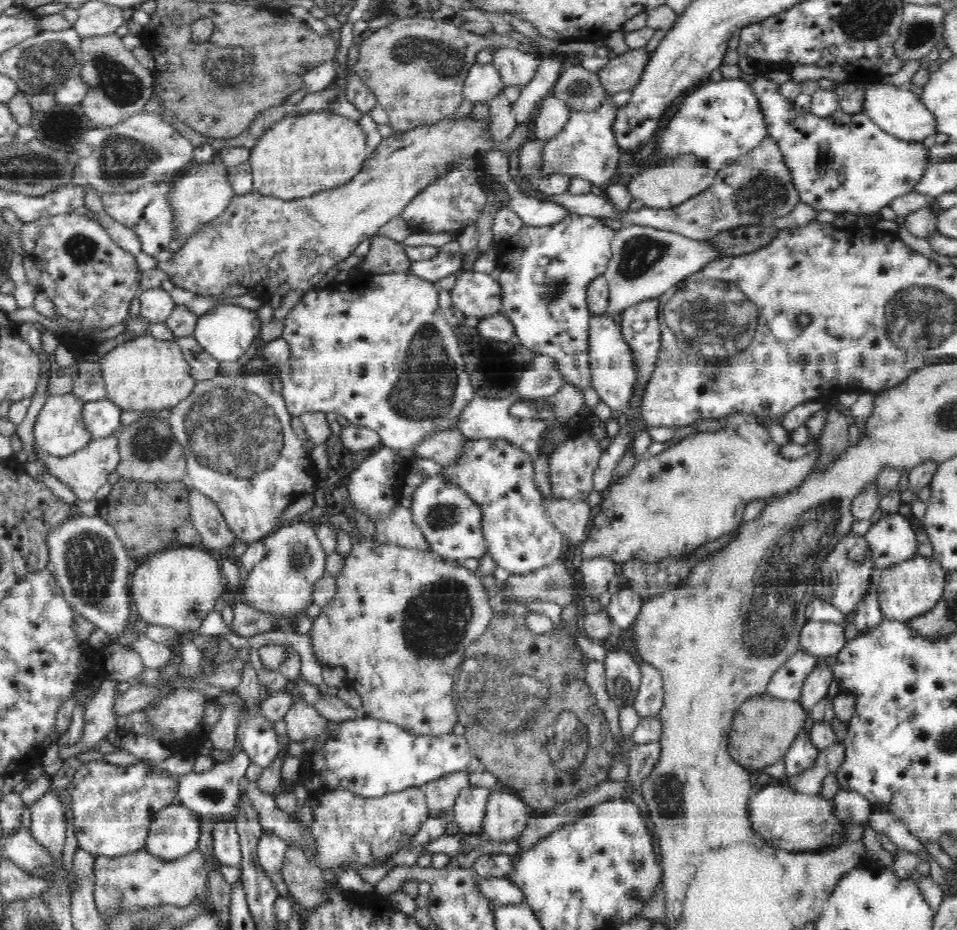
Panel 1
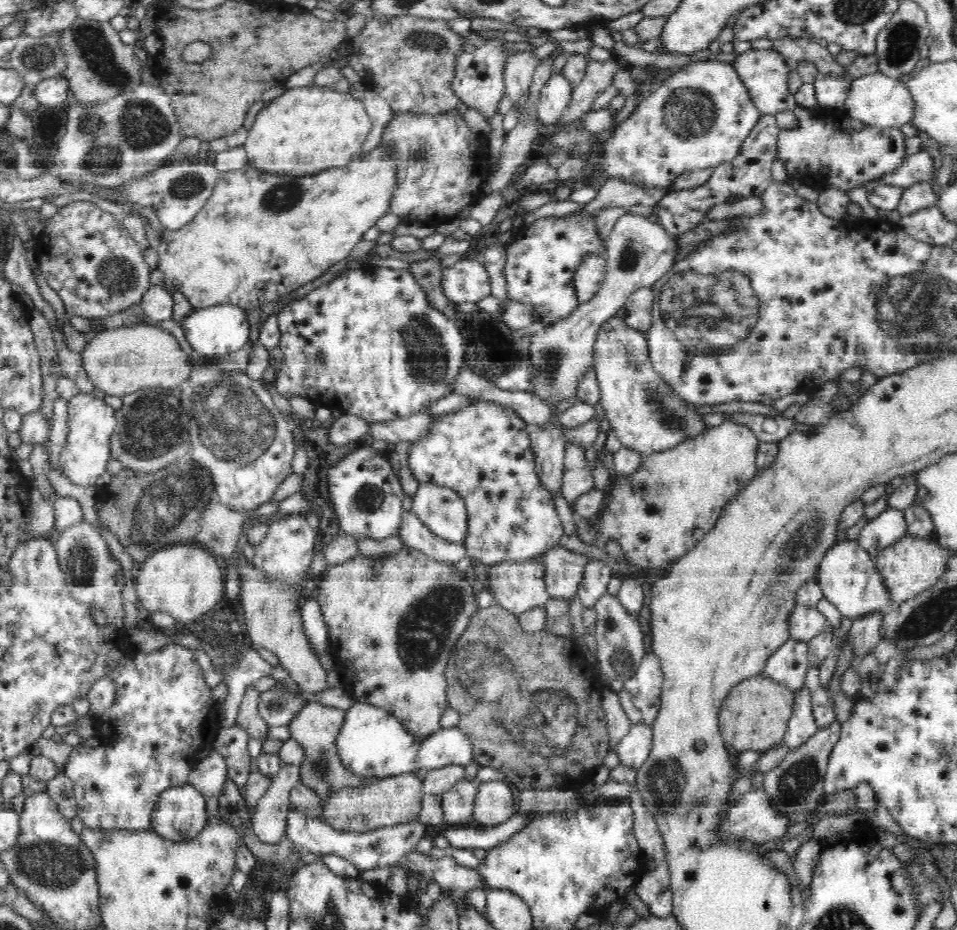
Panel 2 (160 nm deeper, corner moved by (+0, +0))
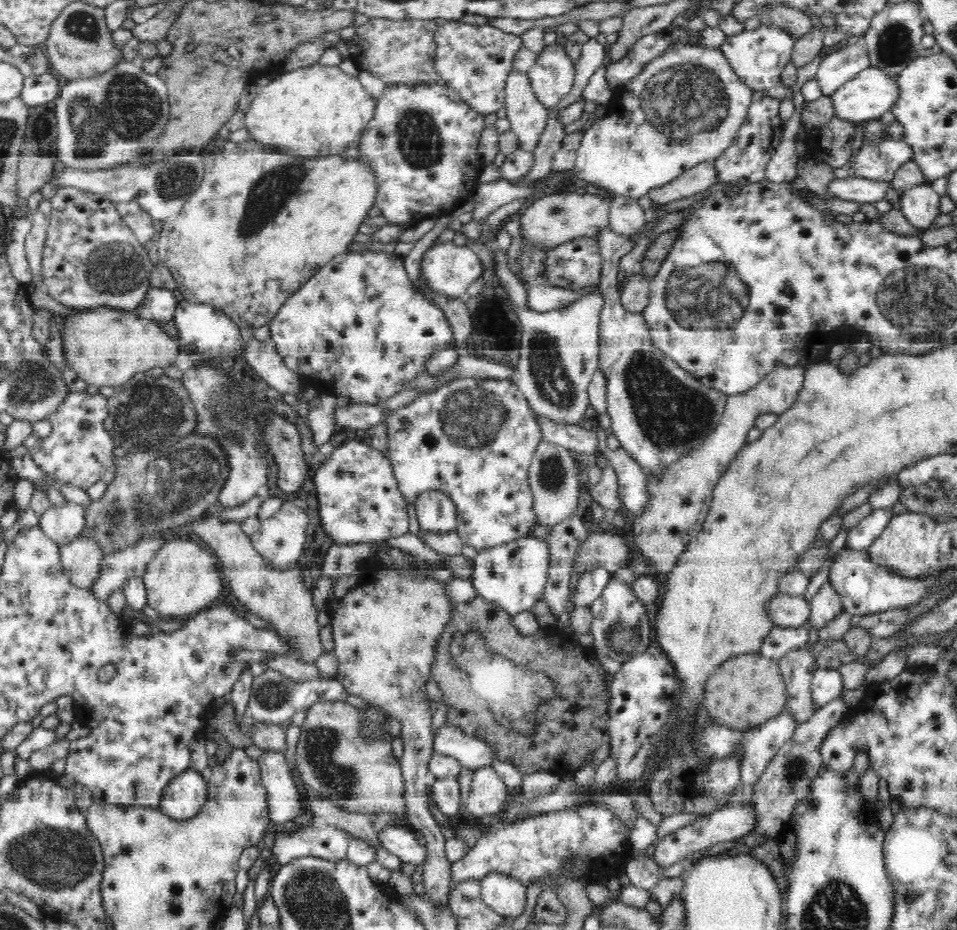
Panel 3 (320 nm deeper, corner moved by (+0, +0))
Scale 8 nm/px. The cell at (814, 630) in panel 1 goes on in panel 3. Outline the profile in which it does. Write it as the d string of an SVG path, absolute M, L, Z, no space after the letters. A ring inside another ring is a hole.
M778 594L768 604L770 620L779 627L804 627L810 616L810 603L804 597Z

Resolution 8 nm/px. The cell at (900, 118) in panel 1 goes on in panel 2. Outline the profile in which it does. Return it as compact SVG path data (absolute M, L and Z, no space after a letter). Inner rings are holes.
M880 71L855 78L851 82L849 93L842 106L846 108L850 118L883 129L900 128L902 124L912 124L913 114L916 112L915 100L905 83L890 78Z

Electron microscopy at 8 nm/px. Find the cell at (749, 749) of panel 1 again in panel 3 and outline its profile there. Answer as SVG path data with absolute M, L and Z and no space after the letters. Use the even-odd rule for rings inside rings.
M758 651L758 656L742 656L738 660L730 660L730 664L722 663L718 672L710 677L706 685L705 714L731 731L748 732L760 728L762 724L777 719L787 704L787 688L781 675L779 663L767 659Z

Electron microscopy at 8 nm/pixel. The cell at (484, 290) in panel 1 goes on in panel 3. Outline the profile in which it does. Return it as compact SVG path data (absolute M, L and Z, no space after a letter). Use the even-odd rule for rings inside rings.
M454 241L436 242L426 250L421 264L421 279L426 281L428 289L434 293L451 297L459 301L462 294L466 294L469 287L485 274L484 266L478 254L473 250L473 243L458 246Z

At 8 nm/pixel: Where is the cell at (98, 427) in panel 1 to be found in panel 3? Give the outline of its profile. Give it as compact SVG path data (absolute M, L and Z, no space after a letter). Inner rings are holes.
M86 390L69 392L58 406L58 410L47 416L52 426L49 436L45 439L38 438L28 453L51 480L86 491L92 484L101 480L106 470L114 468L118 461L114 455L113 438L104 424L108 413L107 397L102 392L96 394L88 393Z

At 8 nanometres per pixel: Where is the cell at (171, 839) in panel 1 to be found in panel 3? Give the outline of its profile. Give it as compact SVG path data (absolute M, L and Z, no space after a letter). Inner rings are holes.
M190 766L166 786L159 810L174 822L192 819L206 804L207 789L207 780Z

